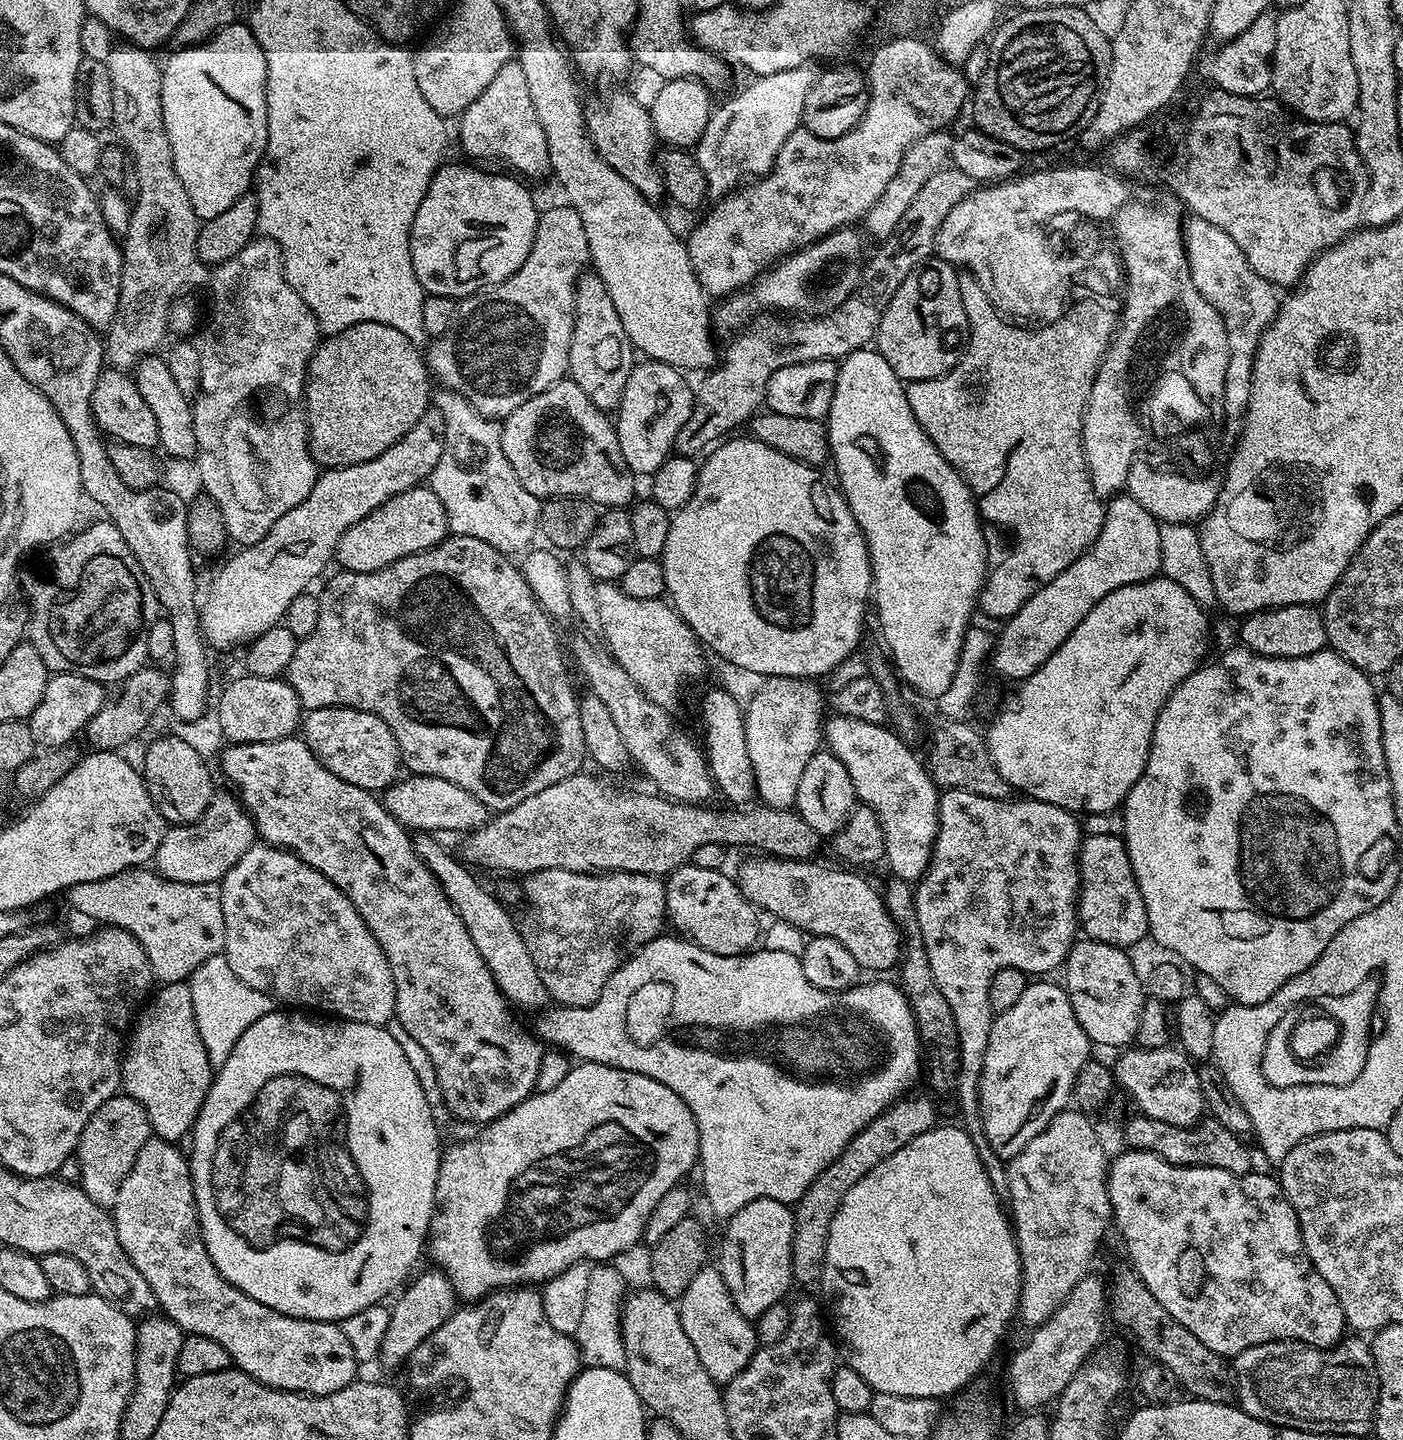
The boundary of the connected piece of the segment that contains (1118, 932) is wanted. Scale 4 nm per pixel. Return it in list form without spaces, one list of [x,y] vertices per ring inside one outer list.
[[[1106,834],[1086,836],[1080,842],[1079,861],[1078,924],[1083,933],[1089,939],[1125,950],[1147,937],[1146,906],[1130,866],[1123,837]]]

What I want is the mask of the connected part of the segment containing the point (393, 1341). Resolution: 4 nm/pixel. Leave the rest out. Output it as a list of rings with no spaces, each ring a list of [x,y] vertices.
[[[440,1270],[431,1271],[422,1273],[420,1277],[417,1275],[395,1297],[396,1305],[391,1305],[390,1327],[386,1329],[386,1338],[382,1338],[378,1357],[379,1363],[384,1363],[388,1368],[396,1368],[399,1364],[401,1367],[408,1356],[414,1354],[414,1350],[418,1350],[418,1346],[422,1346],[422,1342],[426,1342],[426,1338],[434,1334],[434,1330],[438,1330],[438,1326],[442,1326],[452,1317],[458,1307],[458,1297],[447,1276]]]

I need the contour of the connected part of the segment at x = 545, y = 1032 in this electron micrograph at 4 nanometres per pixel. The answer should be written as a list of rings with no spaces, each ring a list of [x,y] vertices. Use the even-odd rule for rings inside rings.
[[[661,934],[647,940],[646,943],[639,945],[635,949],[636,953],[632,957],[625,959],[620,967],[616,969],[616,973],[606,982],[606,986],[602,986],[602,994],[598,998],[598,1002],[594,1002],[585,1008],[565,1008],[563,1006],[552,1006],[547,1010],[541,1011],[540,1016],[536,1020],[536,1028],[534,1032],[537,1037],[545,1045],[551,1046],[556,1050],[563,1050],[569,1057],[575,1058],[580,1062],[590,1064],[605,1064],[606,1066],[614,1066],[622,1070],[630,1070],[638,1074],[646,1074],[646,1078],[654,1078],[654,1082],[662,1082],[662,1086],[670,1086],[670,1090],[674,1090],[674,1094],[678,1094],[682,1098],[682,1102],[686,1102],[686,1106],[690,1106],[690,1114],[694,1114],[694,1122],[698,1122],[698,1138],[700,1139],[700,1158],[698,1161],[698,1173],[700,1172],[700,1180],[704,1183],[704,1200],[708,1203],[708,1208],[714,1215],[720,1219],[720,1222],[727,1221],[728,1217],[733,1216],[738,1210],[742,1210],[742,1206],[746,1206],[755,1200],[762,1198],[770,1198],[777,1200],[789,1206],[795,1205],[797,1200],[802,1198],[802,1194],[810,1186],[810,1182],[814,1182],[814,1178],[818,1178],[818,1174],[822,1174],[822,1170],[826,1170],[826,1166],[830,1166],[830,1162],[834,1162],[834,1158],[838,1158],[838,1154],[842,1154],[842,1150],[846,1150],[846,1146],[857,1134],[859,1134],[870,1121],[878,1118],[880,1112],[885,1112],[894,1101],[901,1099],[909,1091],[908,1088],[916,1079],[922,1076],[922,1045],[920,1036],[916,1032],[916,1023],[914,1022],[914,1014],[910,1010],[908,1000],[903,992],[895,983],[892,984],[864,984],[865,982],[857,982],[850,988],[844,988],[841,992],[827,992],[818,986],[814,986],[814,982],[806,979],[806,974],[802,974],[802,966],[800,965],[800,957],[794,954],[782,954],[782,950],[770,950],[761,947],[760,952],[757,950],[749,951],[743,956],[723,956],[722,954],[714,954],[710,950],[706,950],[702,946],[692,943],[687,938],[677,938],[675,935]]]

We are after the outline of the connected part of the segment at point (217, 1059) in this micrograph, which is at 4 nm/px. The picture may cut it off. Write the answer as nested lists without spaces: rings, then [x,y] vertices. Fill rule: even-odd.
[[[223,954],[214,958],[206,958],[188,977],[186,981],[190,990],[190,999],[194,1002],[194,1022],[198,1022],[198,1034],[202,1034],[202,1046],[206,1046],[206,1054],[213,1066],[219,1066],[230,1058],[230,1050],[238,1046],[238,1038],[258,1022],[267,1012],[273,1011],[274,1001],[271,996],[254,990],[254,986],[246,986],[234,970],[230,970],[230,962]]]

